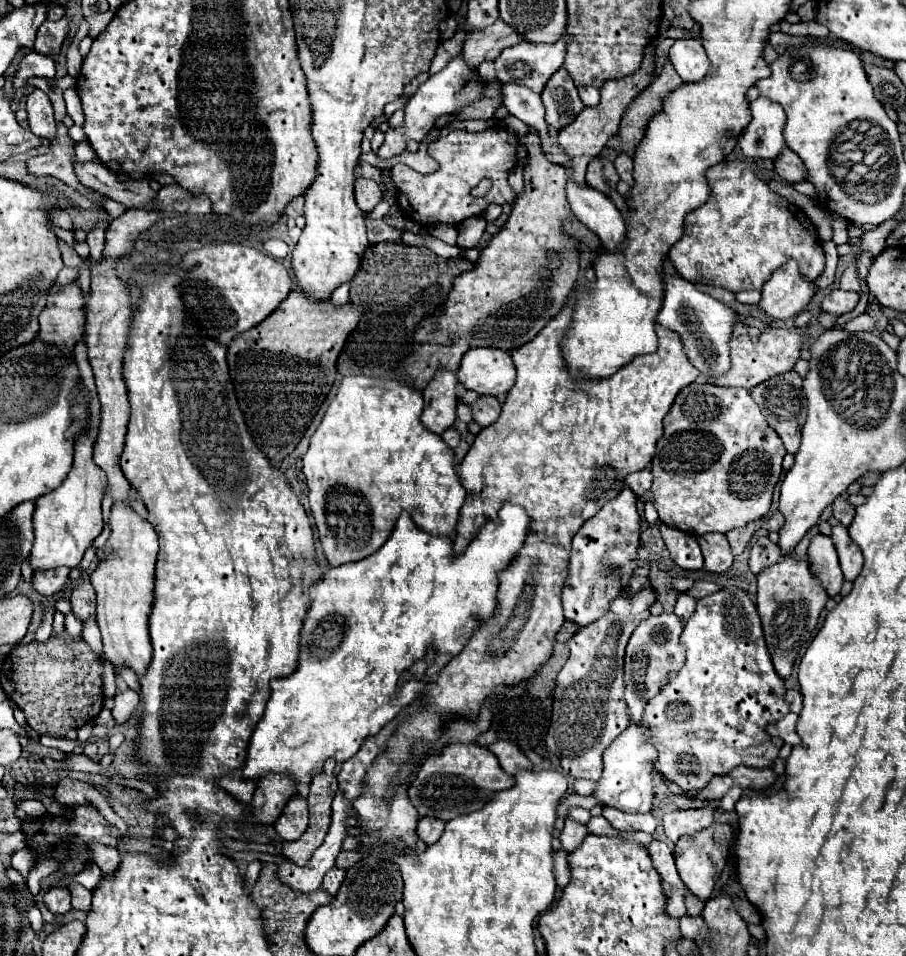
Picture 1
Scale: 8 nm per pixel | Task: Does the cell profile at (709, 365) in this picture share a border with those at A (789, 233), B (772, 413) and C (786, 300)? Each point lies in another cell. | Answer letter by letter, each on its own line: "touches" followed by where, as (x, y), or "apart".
A: touches (685, 278)
B: apart
C: apart

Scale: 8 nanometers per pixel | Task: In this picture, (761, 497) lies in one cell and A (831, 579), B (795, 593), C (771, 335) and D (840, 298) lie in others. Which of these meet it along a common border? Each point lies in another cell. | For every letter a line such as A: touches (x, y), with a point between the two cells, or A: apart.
A: apart
B: apart
C: touches (724, 386)
D: apart

